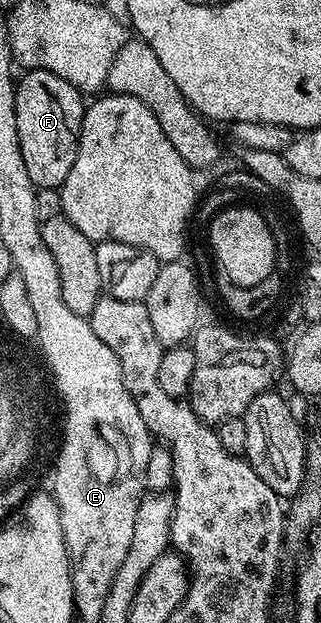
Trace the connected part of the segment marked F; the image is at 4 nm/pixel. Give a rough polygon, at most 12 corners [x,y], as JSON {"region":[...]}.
{"region":[[47,69],[16,81],[28,179],[61,190],[84,97]]}

